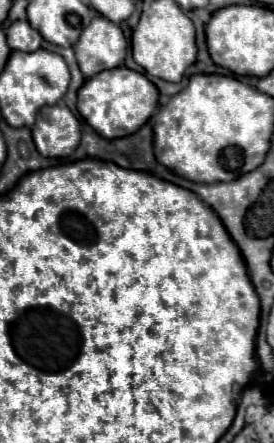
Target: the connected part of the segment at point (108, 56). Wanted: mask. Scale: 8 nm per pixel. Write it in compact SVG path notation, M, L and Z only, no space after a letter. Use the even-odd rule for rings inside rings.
M97 16L91 20L87 30L83 30L73 50L83 76L91 78L103 70L117 68L123 64L127 40L117 24Z

